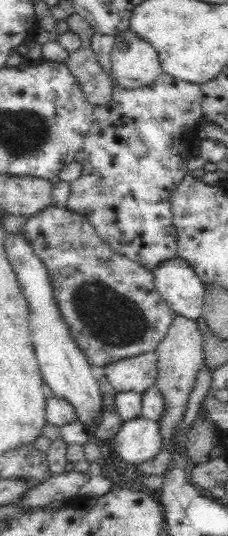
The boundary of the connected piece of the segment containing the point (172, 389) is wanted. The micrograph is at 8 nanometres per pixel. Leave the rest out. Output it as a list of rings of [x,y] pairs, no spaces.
[[[175,315],[173,323],[165,337],[154,351],[156,353],[156,376],[154,385],[159,388],[163,398],[163,411],[156,421],[161,434],[161,449],[159,455],[151,457],[151,461],[135,464],[135,472],[143,477],[164,477],[176,464],[176,450],[178,449],[178,432],[189,405],[189,397],[197,381],[197,373],[204,365],[204,351],[202,348],[202,333],[196,321]]]

